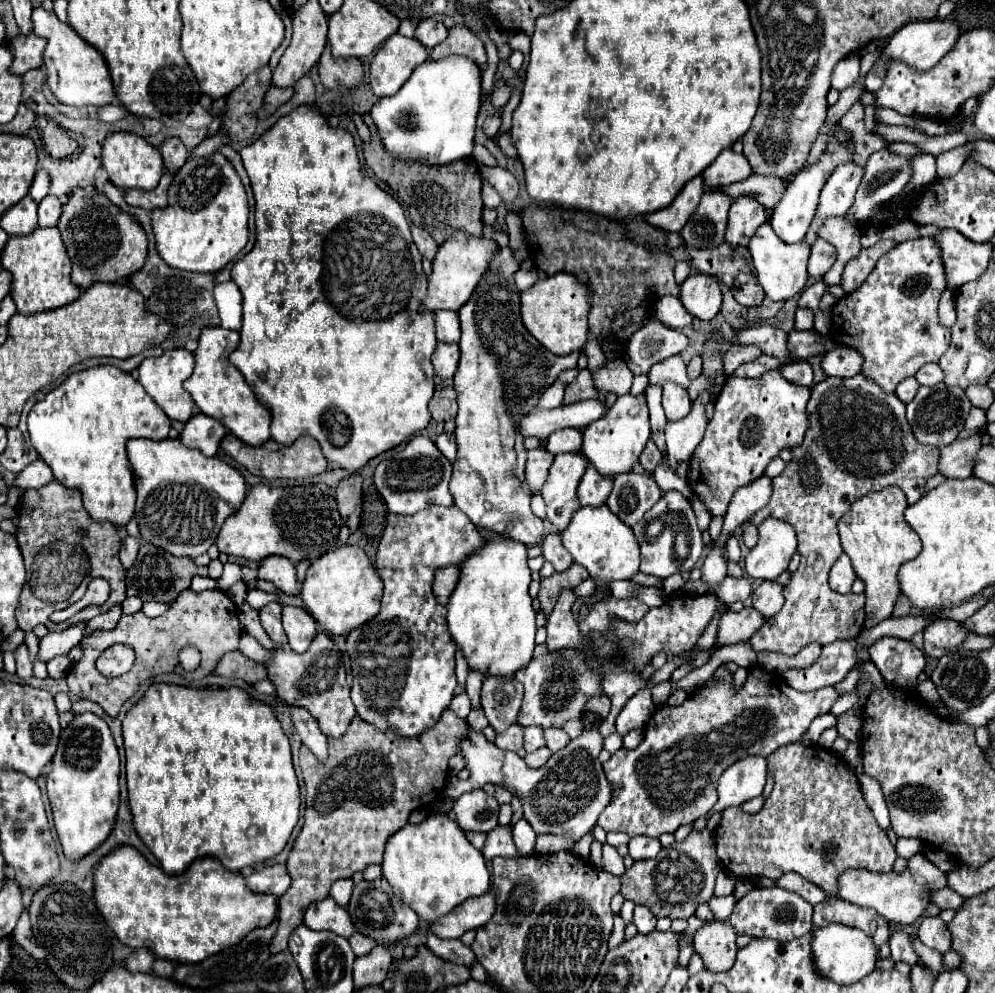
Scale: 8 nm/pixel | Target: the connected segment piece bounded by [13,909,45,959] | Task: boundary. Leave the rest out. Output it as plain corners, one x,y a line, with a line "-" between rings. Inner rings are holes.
25,909
25,911
21,913
21,917
19,917
19,923
17,923
15,931
13,931
13,939
15,939
15,943
19,943
29,955
33,955
33,957
37,957
37,959
45,959
43,949
37,947
37,941
33,939
33,931
31,931
31,923
29,923
29,913
27,913
27,909

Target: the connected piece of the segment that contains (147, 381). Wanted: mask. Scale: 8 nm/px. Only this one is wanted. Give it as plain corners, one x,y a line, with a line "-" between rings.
171,349
163,351
159,357
149,357
139,365
139,383
145,387
145,391
153,397
153,401
167,413
169,419
185,423
193,415
193,399
183,391
183,381
193,373
193,353
187,349

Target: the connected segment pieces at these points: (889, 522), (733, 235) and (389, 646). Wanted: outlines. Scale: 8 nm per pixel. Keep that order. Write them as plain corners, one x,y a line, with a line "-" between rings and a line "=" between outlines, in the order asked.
885,487
877,493
867,493
855,501
845,517
839,521
839,537
843,551
849,555
857,577
865,583
864,627
874,627
887,619
899,595
897,571
905,561
911,561
921,551
921,539
905,523
903,513
909,507
905,493
897,487
=
741,195
733,201
729,211
729,223
725,239
731,245
747,245
759,225
767,221
765,207
755,201
753,195
=
433,505
409,517
389,513
375,559
375,571
383,581
381,609
371,621
363,623
347,635
347,653
351,657
353,669
351,699
361,719
373,723
381,731
393,727
399,735
413,737
433,727
441,713
447,709
457,687
455,649
447,631
445,607
439,605
433,595
433,579
439,567
445,567
449,563
461,565
475,551
481,551
483,545
485,537
469,521
469,517
455,507

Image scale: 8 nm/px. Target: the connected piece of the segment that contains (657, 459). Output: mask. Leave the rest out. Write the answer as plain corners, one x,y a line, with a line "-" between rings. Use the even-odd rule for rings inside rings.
649,439
649,443
645,445
645,451
643,451
641,457
639,457
639,463
641,463
647,471
655,471
655,469
661,465
661,461
663,461
663,453
657,449
655,441

